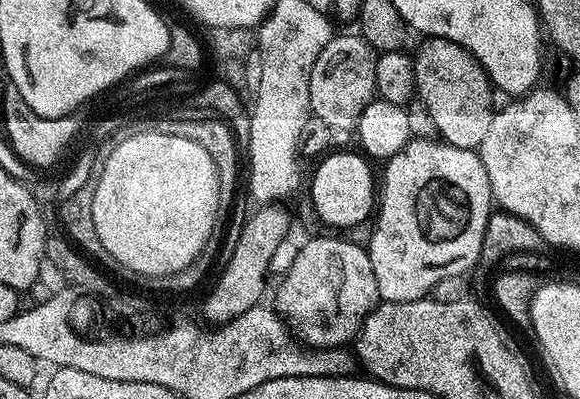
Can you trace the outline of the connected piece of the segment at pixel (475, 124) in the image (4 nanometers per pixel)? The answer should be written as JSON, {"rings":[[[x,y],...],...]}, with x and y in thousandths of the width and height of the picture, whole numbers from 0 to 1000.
{"rings":[[[736,93],[712,138],[717,180],[717,236],[738,266],[753,343],[786,371],[822,376],[841,333],[855,283],[853,218],[838,173],[793,110],[764,95]]]}

